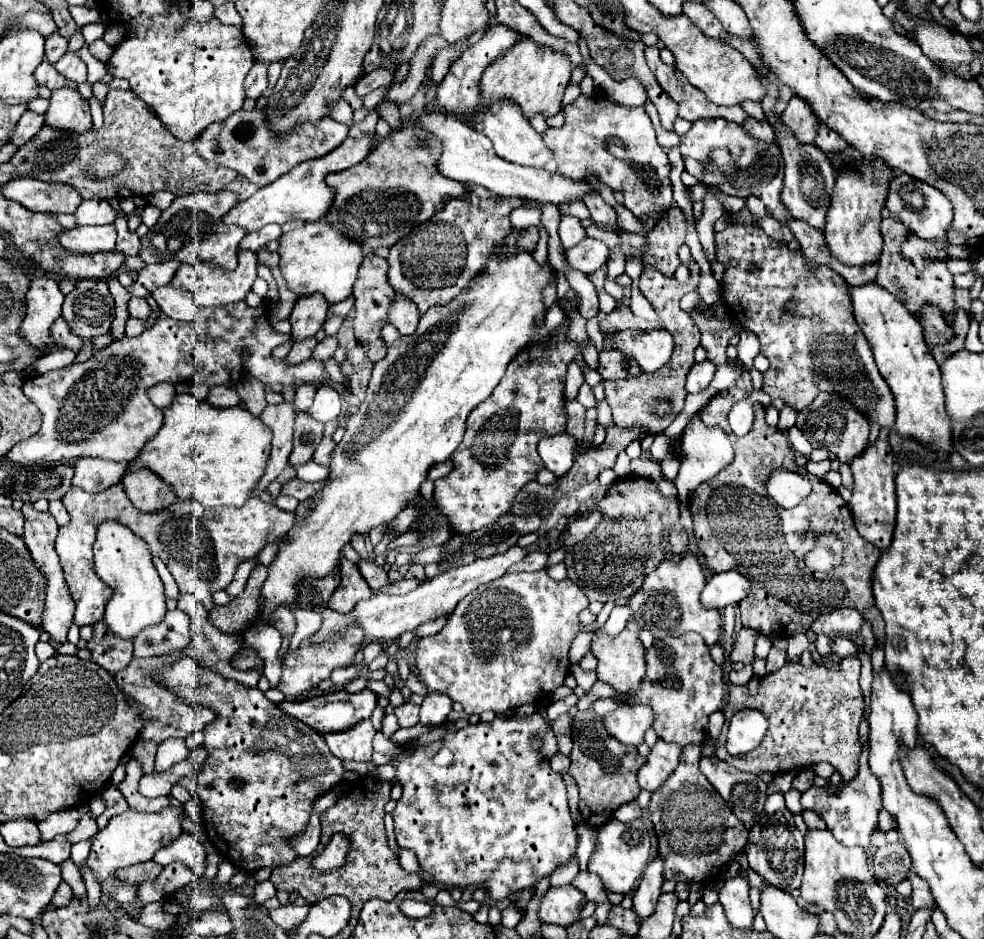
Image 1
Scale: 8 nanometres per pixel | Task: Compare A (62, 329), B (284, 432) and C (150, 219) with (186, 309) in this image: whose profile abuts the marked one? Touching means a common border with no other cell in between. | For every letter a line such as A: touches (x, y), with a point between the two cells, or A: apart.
A: apart
B: apart
C: apart

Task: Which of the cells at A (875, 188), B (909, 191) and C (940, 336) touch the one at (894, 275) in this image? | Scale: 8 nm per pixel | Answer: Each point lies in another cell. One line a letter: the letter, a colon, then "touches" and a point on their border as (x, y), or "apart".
A: touches (881, 251)
B: touches (902, 223)
C: touches (931, 305)

